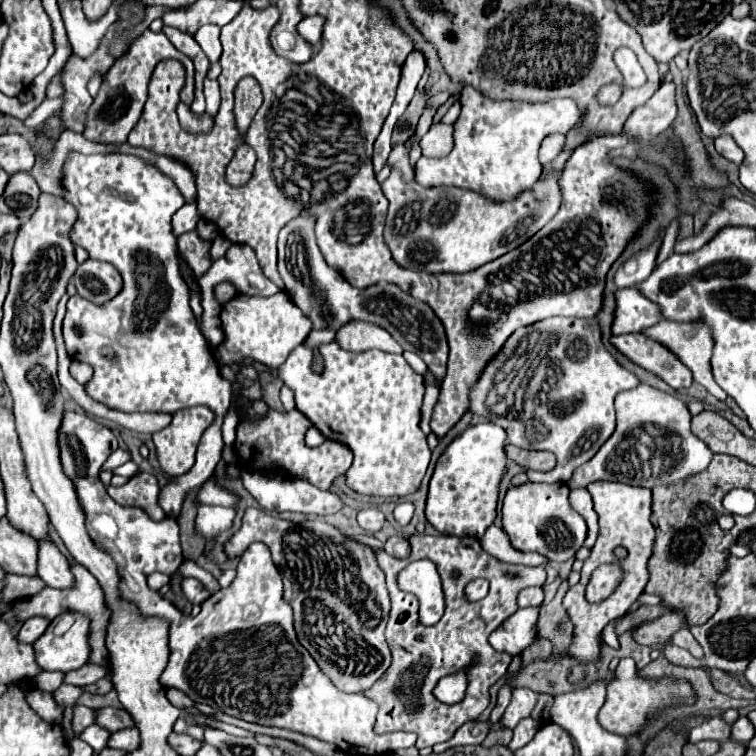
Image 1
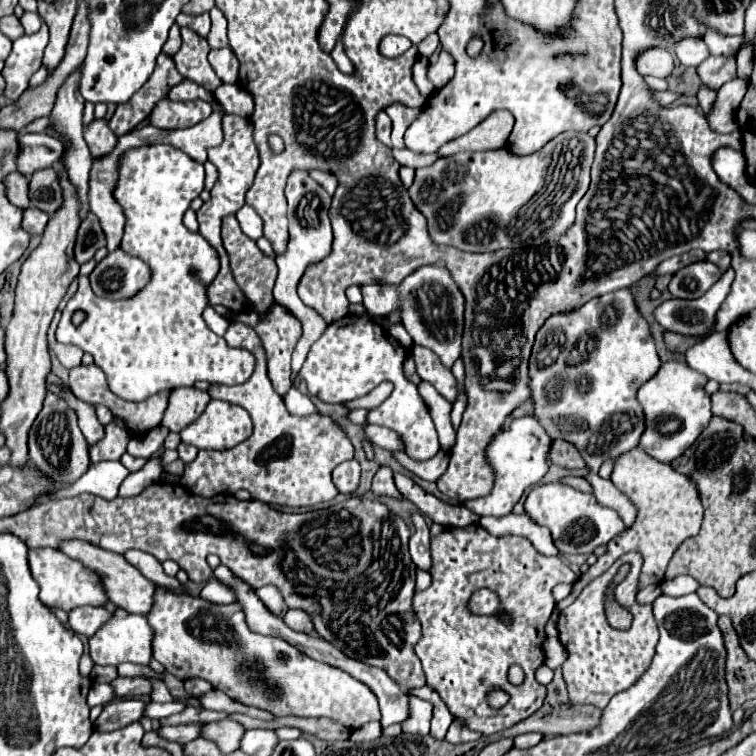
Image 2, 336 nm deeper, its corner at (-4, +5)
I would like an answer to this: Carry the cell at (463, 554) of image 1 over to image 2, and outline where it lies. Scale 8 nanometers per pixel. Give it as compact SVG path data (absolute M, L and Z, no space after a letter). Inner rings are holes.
M472 524L466 528L446 528L442 534L432 536L430 540L432 552L432 584L426 590L418 590L412 600L414 614L422 624L422 638L416 644L416 654L422 662L422 670L426 674L426 686L436 690L444 704L448 706L450 714L456 722L466 726L468 730L480 734L496 734L502 732L520 720L534 714L546 696L546 686L538 684L534 678L534 670L544 664L544 624L548 622L556 602L552 598L552 588L558 584L574 584L576 574L558 558L558 556L544 556L540 554L530 540L520 536L492 536L480 524ZM490 588L498 594L502 612L510 618L510 622L502 622L498 614L490 616L476 616L470 614L466 604L474 590ZM518 664L524 670L524 682L514 686L508 682L508 668ZM492 686L498 686L510 694L510 700L504 708L492 710L486 704L486 694Z

